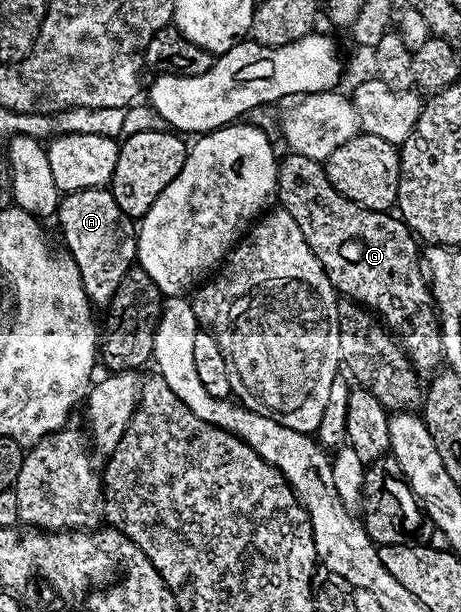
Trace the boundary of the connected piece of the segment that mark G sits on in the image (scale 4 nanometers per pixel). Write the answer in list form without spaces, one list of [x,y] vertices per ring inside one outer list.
[[[294,152],[280,157],[275,200],[303,230],[303,238],[313,247],[333,289],[375,310],[380,323],[397,338],[418,373],[440,369],[443,349],[437,305],[419,252],[417,256],[418,241],[400,215],[367,210],[351,202],[351,198],[343,198],[331,186],[322,161]]]

